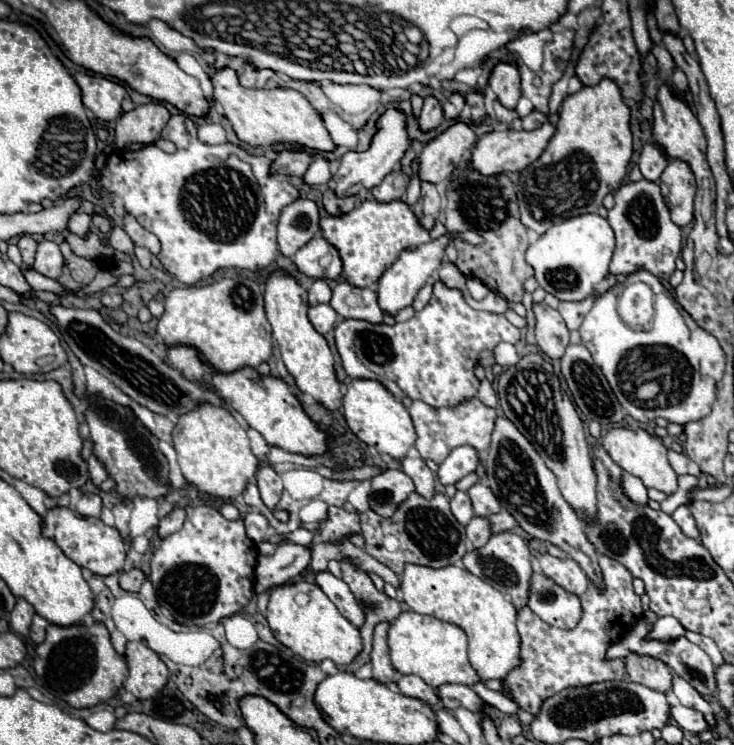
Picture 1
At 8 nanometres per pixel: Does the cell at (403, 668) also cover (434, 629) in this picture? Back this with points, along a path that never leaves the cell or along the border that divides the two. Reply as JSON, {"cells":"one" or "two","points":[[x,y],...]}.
{"cells":"one","points":[[405,656],[418,632]]}

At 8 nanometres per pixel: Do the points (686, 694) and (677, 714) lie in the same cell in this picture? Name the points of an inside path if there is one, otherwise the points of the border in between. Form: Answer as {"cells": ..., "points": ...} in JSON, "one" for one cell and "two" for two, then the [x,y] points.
{"cells":"two","points":[[680,703],[682,706],[687,706],[688,708],[695,708],[696,710],[703,712],[707,721],[710,722]]}

